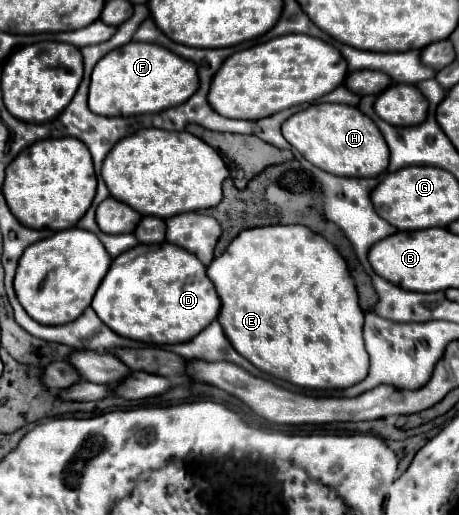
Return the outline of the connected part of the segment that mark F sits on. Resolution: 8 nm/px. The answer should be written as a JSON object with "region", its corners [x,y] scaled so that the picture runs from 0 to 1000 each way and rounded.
{"region":[[[279,82],[214,117],[200,140],[192,206],[218,225],[301,225],[405,198],[431,175],[427,128],[327,82]]]}

